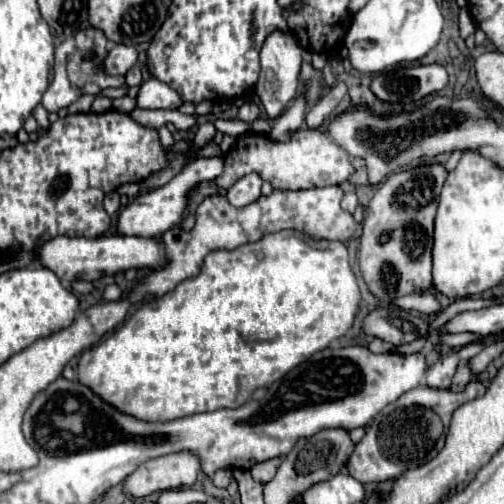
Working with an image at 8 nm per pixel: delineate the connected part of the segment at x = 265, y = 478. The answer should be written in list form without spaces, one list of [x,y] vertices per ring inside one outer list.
[[[272,458],[272,460],[266,460],[266,462],[258,462],[258,464],[252,466],[250,474],[252,474],[252,478],[254,478],[256,482],[266,484],[266,482],[270,482],[270,480],[274,478],[280,462],[282,462],[280,458]]]

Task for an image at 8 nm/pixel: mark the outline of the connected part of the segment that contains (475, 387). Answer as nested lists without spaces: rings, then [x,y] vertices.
[[[472,380],[464,388],[464,392],[436,390],[430,386],[418,386],[406,392],[406,396],[400,396],[394,404],[388,404],[370,422],[364,438],[356,444],[354,452],[346,462],[348,474],[362,484],[384,482],[390,478],[398,478],[402,472],[410,468],[418,468],[430,462],[444,448],[444,438],[450,424],[450,412],[456,410],[456,400],[474,400],[484,392],[486,388],[478,380]]]

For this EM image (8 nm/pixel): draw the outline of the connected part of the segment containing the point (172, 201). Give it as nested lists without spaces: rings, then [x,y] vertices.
[[[198,158],[198,160],[188,162],[186,168],[182,168],[166,186],[136,196],[136,200],[120,212],[118,232],[124,234],[124,236],[146,236],[146,238],[162,236],[162,232],[178,226],[180,220],[186,216],[188,202],[190,202],[190,192],[202,180],[214,180],[220,174],[222,174],[222,158]]]

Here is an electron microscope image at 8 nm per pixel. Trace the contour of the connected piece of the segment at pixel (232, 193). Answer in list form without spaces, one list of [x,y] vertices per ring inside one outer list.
[[[252,172],[236,180],[234,186],[228,188],[226,196],[234,206],[246,206],[260,196],[260,186],[262,186],[262,178],[256,172]]]

